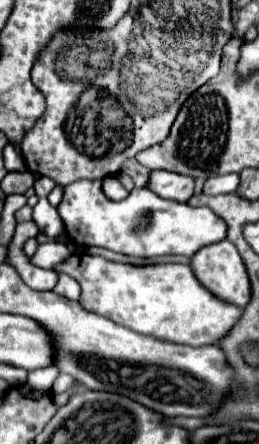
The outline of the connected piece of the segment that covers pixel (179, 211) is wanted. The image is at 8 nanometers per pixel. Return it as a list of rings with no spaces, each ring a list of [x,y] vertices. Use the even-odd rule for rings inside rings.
[[[80,180],[64,188],[64,198],[58,204],[66,234],[76,246],[102,246],[112,252],[130,256],[192,256],[200,248],[226,238],[226,222],[210,208],[192,208],[190,204],[164,200],[148,188],[134,188],[128,198],[114,202],[102,192],[102,180]],[[144,226],[144,230],[136,230]]]

